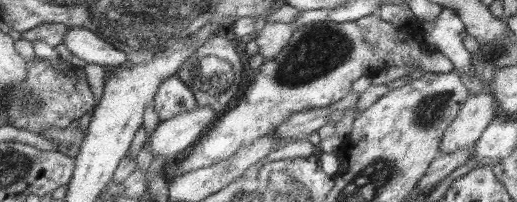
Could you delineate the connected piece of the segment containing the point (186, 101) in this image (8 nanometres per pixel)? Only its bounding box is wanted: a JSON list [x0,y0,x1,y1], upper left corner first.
[152,74,199,122]

